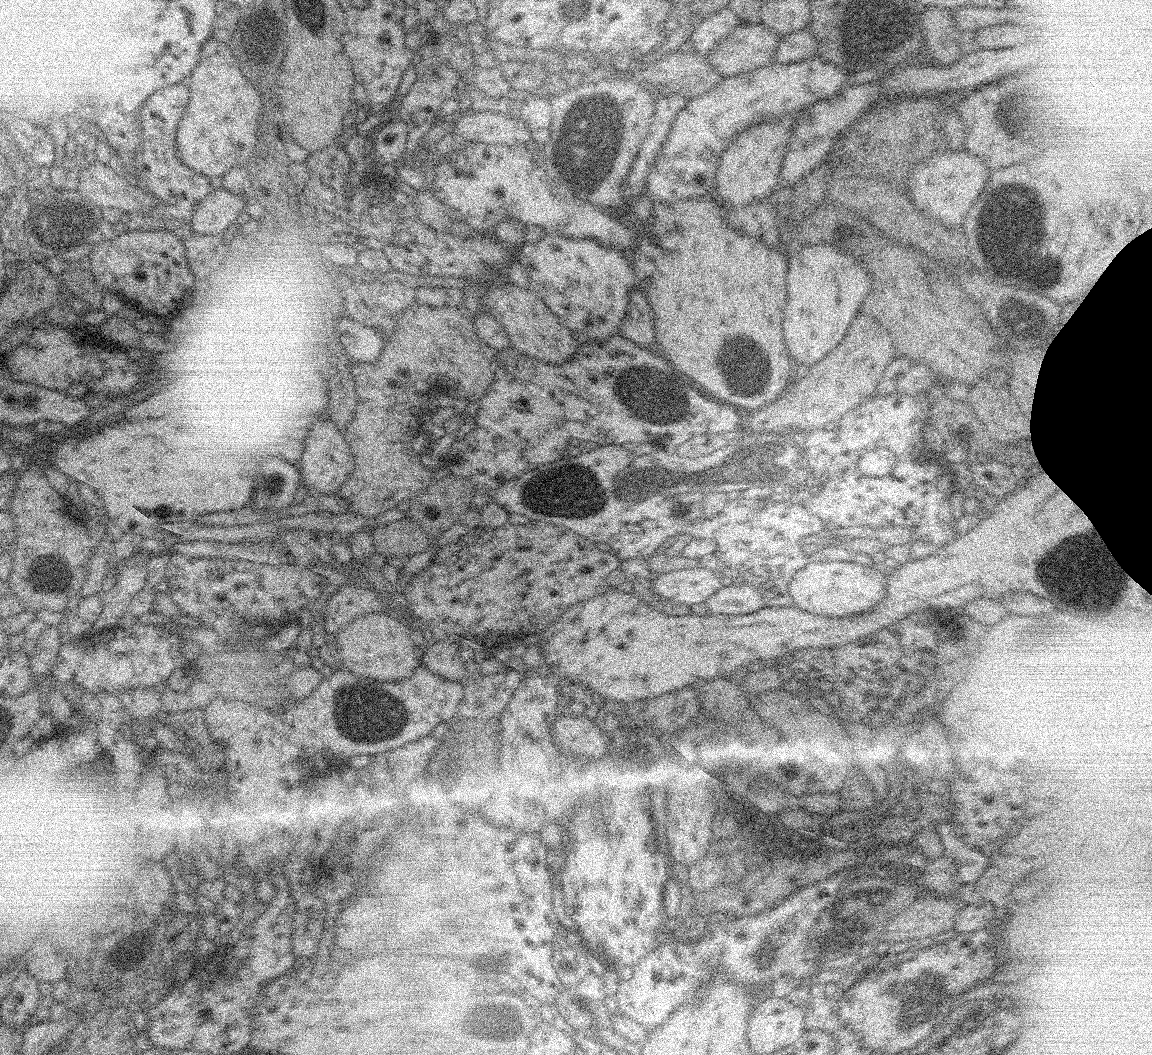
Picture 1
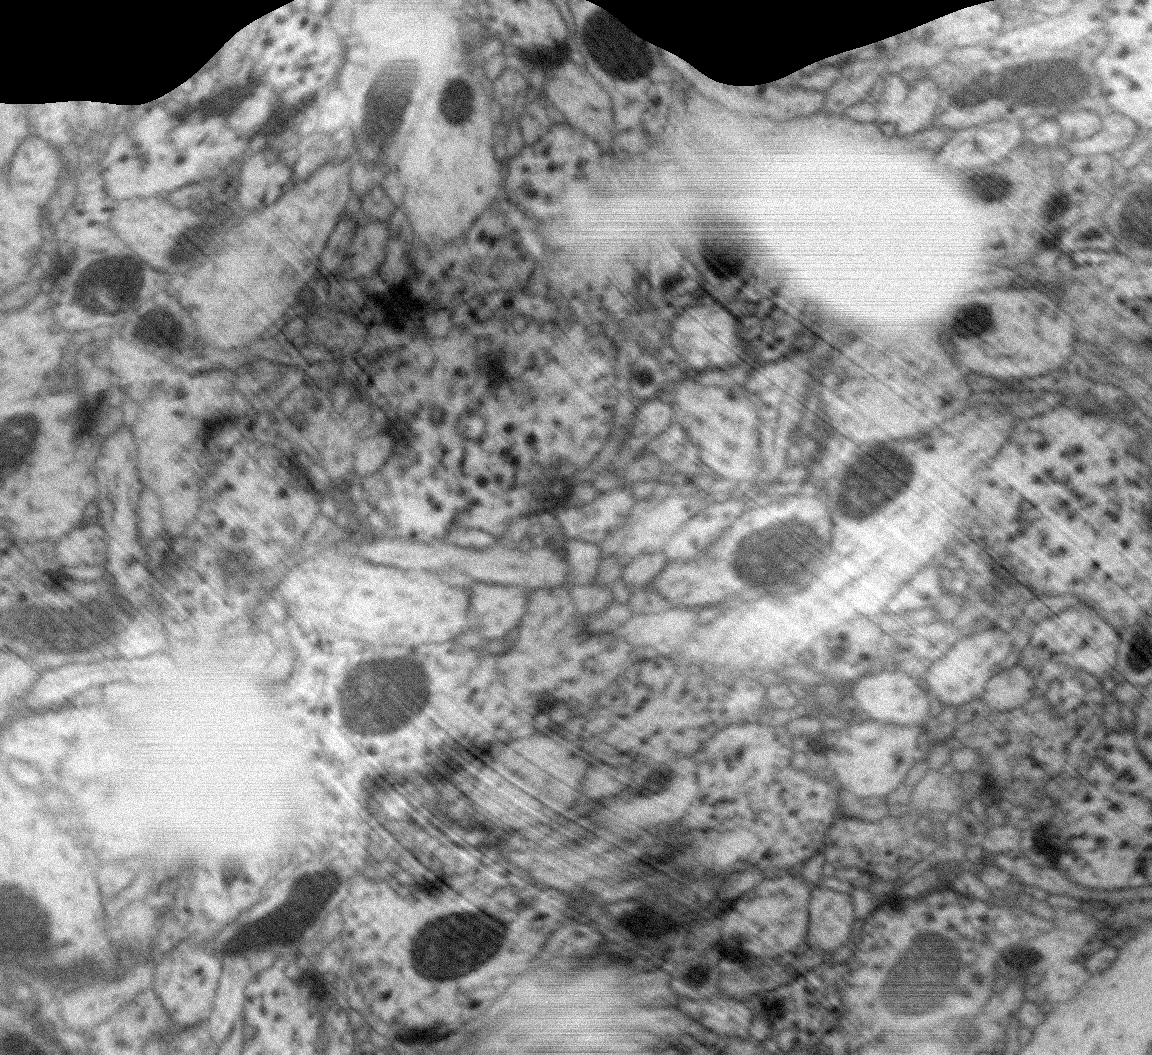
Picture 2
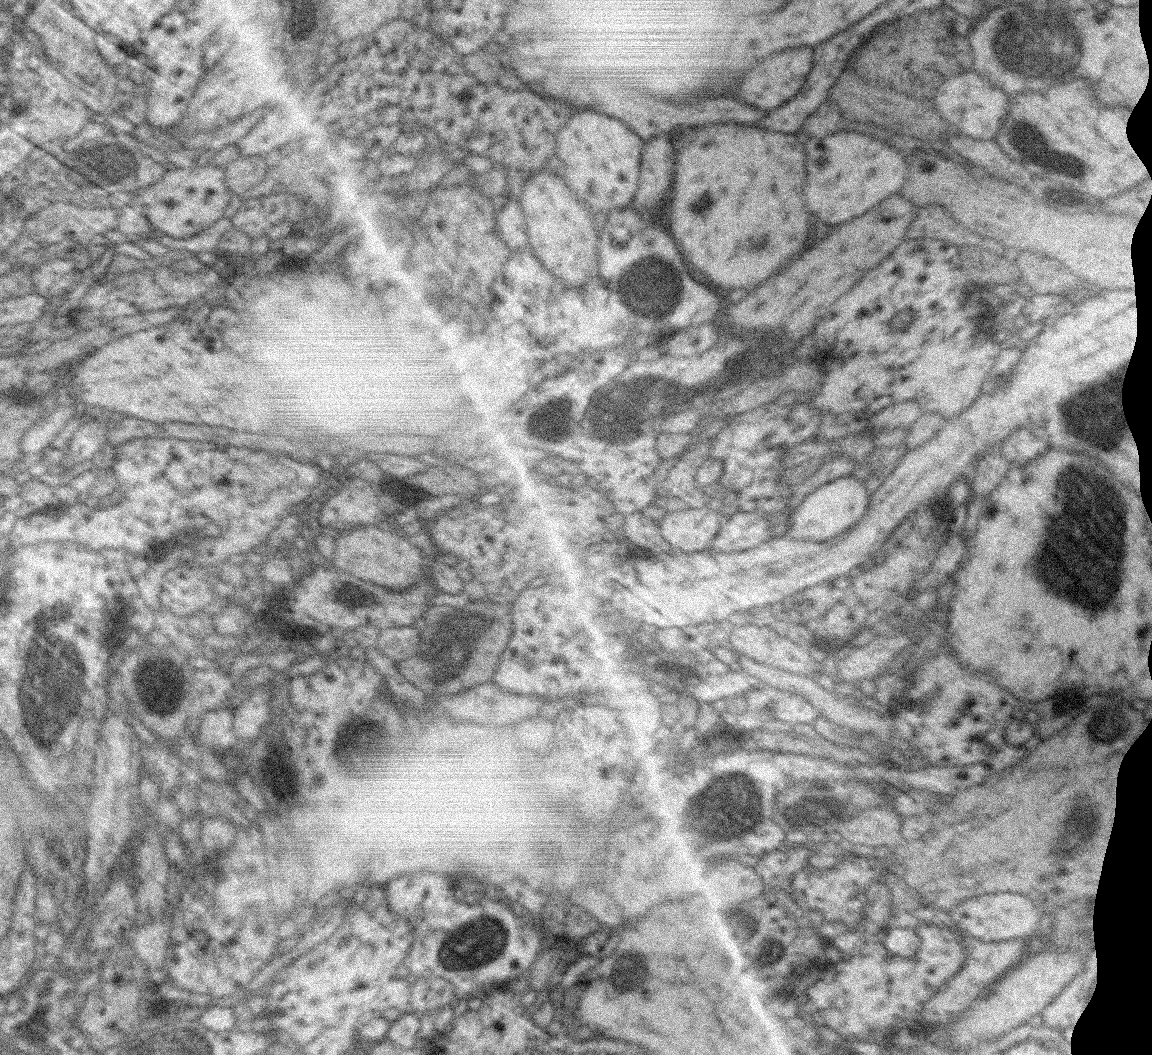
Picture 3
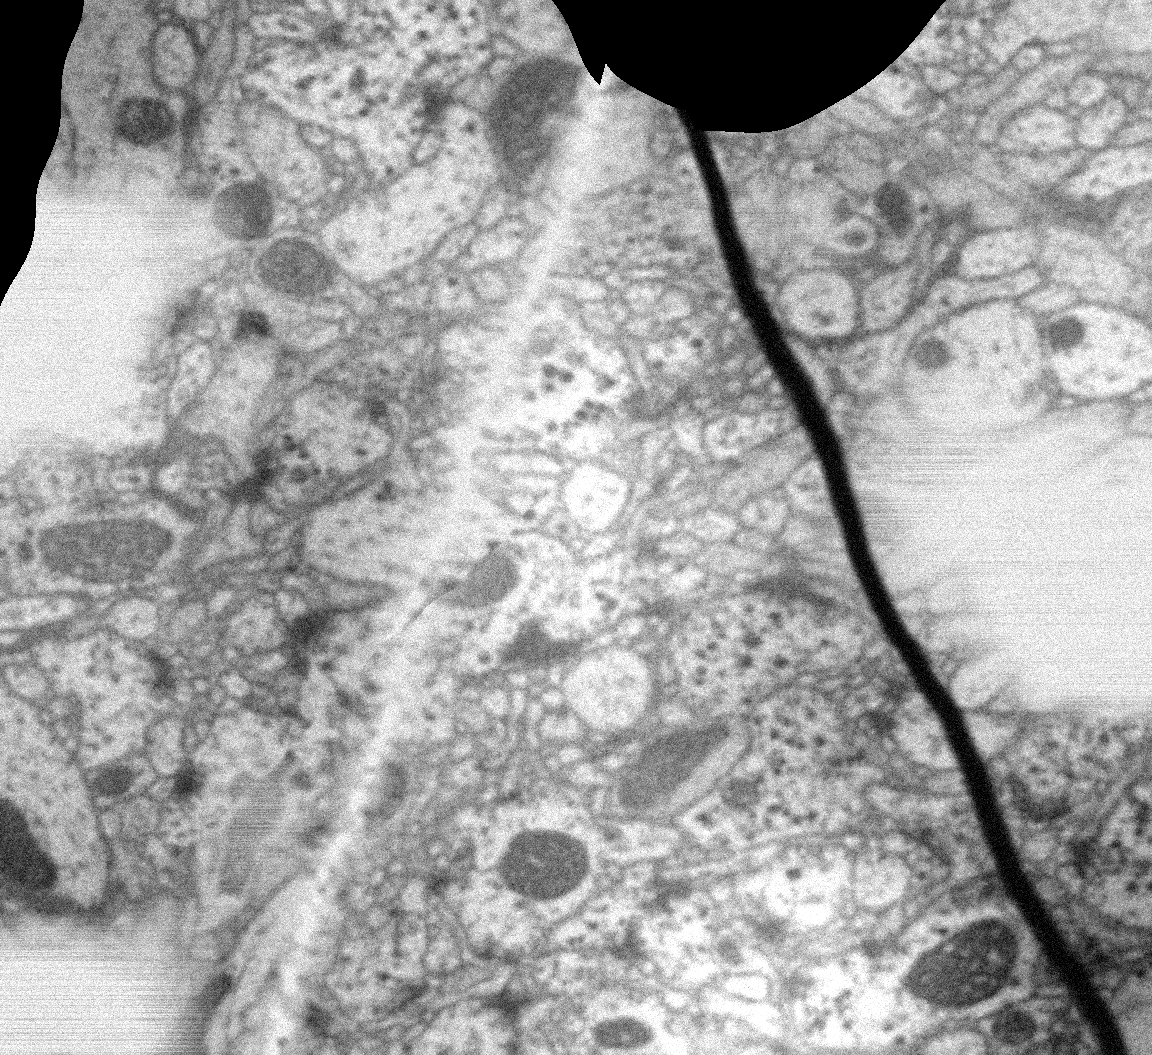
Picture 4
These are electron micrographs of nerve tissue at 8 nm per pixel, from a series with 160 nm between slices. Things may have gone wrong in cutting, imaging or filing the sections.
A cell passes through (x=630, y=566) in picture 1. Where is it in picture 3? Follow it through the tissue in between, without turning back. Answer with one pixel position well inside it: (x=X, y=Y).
(x=645, y=534)

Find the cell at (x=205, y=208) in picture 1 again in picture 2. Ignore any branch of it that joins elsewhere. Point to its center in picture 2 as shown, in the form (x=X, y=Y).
(x=368, y=247)

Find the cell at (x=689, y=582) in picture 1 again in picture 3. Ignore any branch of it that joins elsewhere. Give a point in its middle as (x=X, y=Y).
(x=690, y=530)

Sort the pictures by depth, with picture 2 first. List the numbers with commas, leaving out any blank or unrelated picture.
2, 4, 3, 1

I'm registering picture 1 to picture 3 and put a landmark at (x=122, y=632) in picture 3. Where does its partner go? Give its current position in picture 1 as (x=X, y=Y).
(x=158, y=765)

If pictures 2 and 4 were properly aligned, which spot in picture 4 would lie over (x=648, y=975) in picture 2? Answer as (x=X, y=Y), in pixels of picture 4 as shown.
(x=693, y=934)

